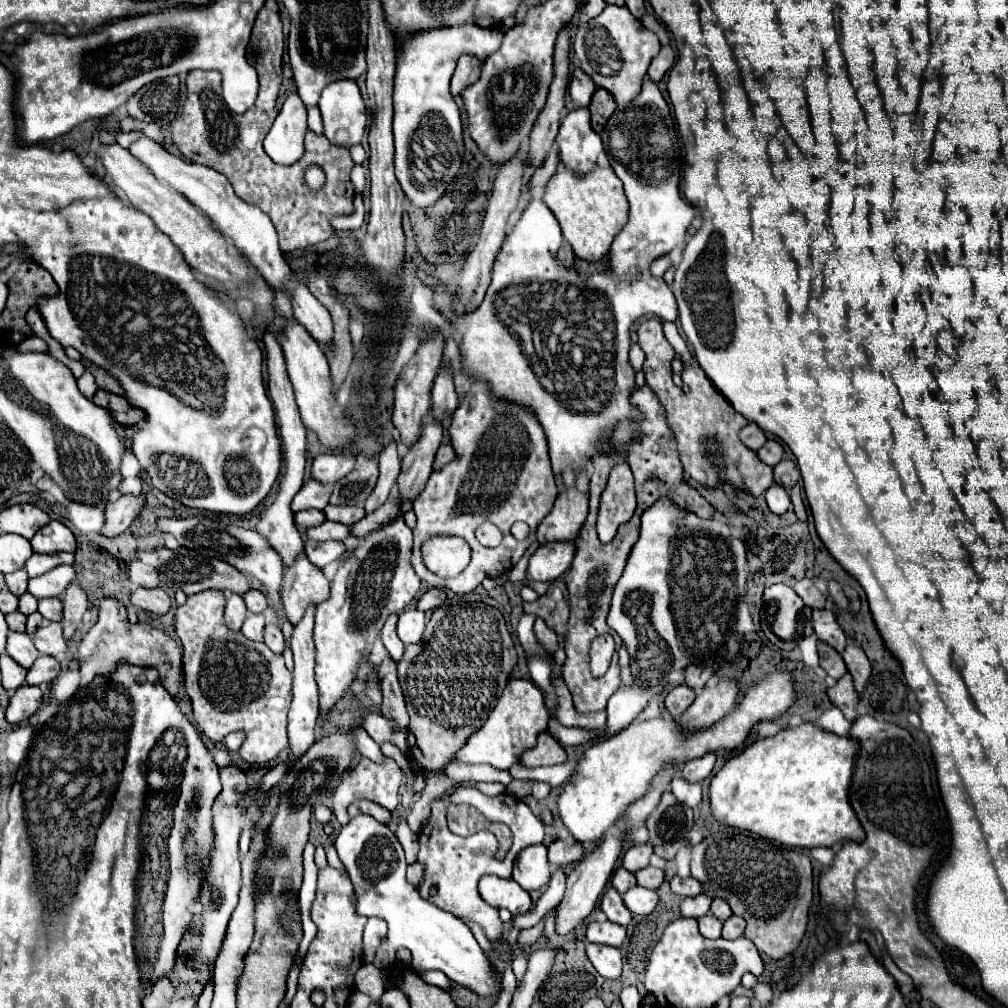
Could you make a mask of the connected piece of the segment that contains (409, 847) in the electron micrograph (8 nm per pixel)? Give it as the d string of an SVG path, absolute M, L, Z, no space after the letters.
M402 818L395 834L403 847L407 863L415 863L419 852L418 836L408 826L406 818Z

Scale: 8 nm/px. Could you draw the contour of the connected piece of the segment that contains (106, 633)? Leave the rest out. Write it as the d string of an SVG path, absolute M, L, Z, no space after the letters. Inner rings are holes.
M103 597L99 603L99 621L89 629L89 633L83 637L79 651L79 673L81 683L79 687L89 687L97 675L109 677L113 671L117 671L119 663L129 663L137 667L155 667L161 675L163 687L179 701L183 685L183 647L177 643L165 629L157 629L149 623L129 623L127 609L121 601L113 597ZM169 661L171 667L165 663Z

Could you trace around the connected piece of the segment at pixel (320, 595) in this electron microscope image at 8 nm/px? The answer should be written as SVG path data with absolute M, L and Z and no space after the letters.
M297 555L295 563L285 567L285 579L281 587L285 605L285 617L295 625L305 613L309 603L321 603L329 597L329 581L319 567L309 563L307 555Z

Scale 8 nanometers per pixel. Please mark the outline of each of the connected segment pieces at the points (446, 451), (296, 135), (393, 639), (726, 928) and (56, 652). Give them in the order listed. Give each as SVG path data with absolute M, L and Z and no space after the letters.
M449 443L449 445L441 445L439 451L437 451L437 457L435 457L435 465L433 465L433 469L435 469L435 471L441 469L445 463L449 463L449 461L453 459L453 455L455 455L455 451L453 451L453 445L451 445L451 443Z
M291 93L281 107L269 135L265 137L265 151L275 163L291 165L303 155L303 137L307 131L307 109L297 93Z
M397 613L389 615L389 619L385 621L385 625L383 625L383 631L381 631L383 645L387 647L389 655L391 655L395 661L399 661L399 659L403 657L403 649L405 649L405 645L401 643L401 639L399 639L399 635L397 635L397 629L395 629L395 625L397 625L397 619L399 619L399 615L397 615Z
M737 915L729 917L725 923L723 923L723 937L725 939L739 939L745 931L745 921Z
M51 621L51 623L45 623L43 627L39 627L33 635L33 643L39 649L39 653L53 655L53 657L61 657L67 649L67 643L63 637L63 627L57 621Z

